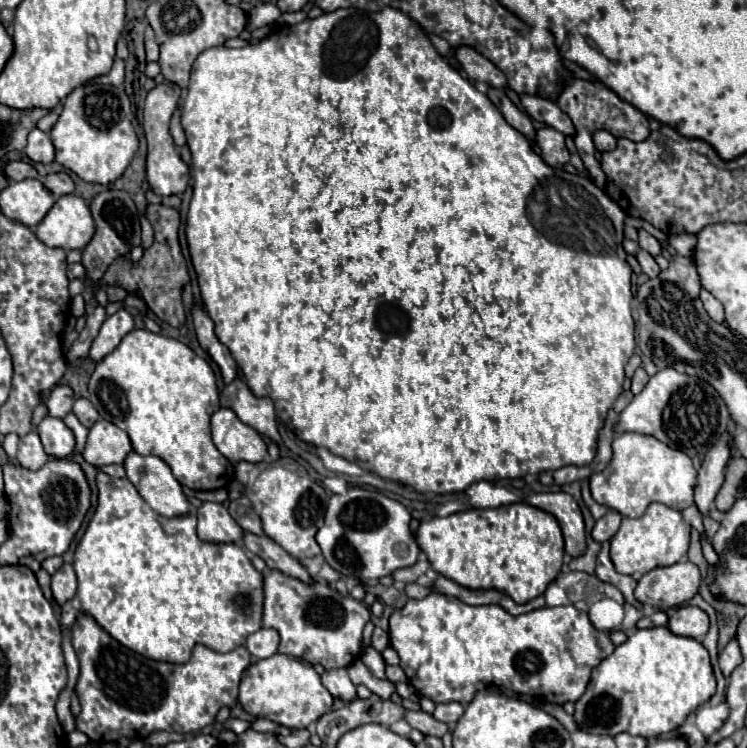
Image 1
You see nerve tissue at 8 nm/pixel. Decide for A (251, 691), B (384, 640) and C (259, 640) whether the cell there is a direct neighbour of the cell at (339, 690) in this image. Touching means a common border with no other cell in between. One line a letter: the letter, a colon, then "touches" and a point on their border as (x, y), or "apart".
A: touches (325, 687)
B: apart
C: apart

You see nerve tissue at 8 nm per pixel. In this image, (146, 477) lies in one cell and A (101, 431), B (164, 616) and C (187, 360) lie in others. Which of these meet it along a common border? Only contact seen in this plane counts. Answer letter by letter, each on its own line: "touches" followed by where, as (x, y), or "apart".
A: touches (126, 456)
B: touches (150, 505)
C: touches (164, 461)

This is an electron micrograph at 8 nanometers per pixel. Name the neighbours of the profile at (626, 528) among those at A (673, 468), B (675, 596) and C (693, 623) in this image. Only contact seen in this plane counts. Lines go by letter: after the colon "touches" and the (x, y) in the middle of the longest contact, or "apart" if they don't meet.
A: touches (648, 506)
B: touches (662, 566)
C: apart

